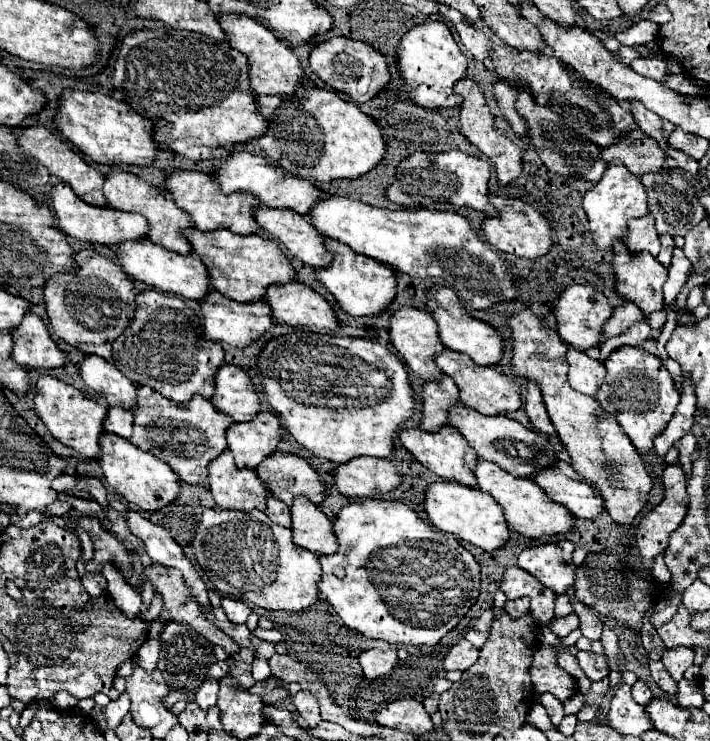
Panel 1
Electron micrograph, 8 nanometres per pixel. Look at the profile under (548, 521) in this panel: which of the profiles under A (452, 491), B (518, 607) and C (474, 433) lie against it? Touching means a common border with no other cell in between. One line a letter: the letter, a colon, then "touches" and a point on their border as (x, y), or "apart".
A: touches (498, 504)
B: apart
C: touches (504, 470)

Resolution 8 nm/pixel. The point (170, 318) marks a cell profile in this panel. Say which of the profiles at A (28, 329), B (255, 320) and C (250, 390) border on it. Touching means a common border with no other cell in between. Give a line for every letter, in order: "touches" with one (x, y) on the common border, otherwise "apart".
A: apart
B: touches (204, 333)
C: touches (214, 381)

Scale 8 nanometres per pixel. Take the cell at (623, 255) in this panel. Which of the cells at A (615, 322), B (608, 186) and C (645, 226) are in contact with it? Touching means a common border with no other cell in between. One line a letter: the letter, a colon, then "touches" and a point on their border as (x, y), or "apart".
A: touches (636, 306)
B: touches (613, 242)
C: touches (638, 252)

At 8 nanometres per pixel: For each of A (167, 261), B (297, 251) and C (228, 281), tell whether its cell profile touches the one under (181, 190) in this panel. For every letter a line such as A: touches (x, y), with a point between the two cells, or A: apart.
A: apart
B: touches (256, 217)
C: touches (224, 228)

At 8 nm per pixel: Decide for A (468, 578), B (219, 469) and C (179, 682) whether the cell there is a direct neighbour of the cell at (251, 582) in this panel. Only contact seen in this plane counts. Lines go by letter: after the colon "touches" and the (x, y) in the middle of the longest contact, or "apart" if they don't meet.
A: touches (321, 577)
B: touches (240, 510)
C: apart

